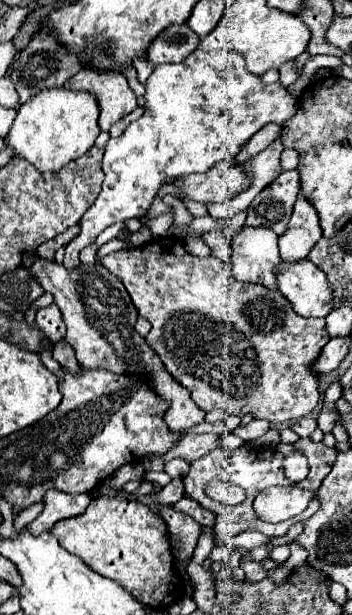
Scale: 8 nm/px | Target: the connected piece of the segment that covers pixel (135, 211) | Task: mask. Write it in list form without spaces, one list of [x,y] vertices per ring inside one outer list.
[[[197,48],[195,52],[191,52],[191,54],[189,54],[183,62],[179,62],[179,64],[159,64],[159,66],[153,70],[153,74],[149,76],[145,88],[147,88],[147,92],[145,92],[145,100],[147,100],[147,102],[145,102],[145,112],[143,112],[143,116],[141,116],[139,120],[131,122],[131,124],[127,126],[127,130],[125,130],[121,136],[109,138],[109,142],[107,142],[107,146],[105,146],[105,156],[103,156],[103,172],[105,172],[103,190],[101,190],[101,194],[97,196],[97,200],[93,202],[93,206],[83,214],[83,218],[81,218],[81,222],[79,222],[81,234],[79,234],[75,240],[71,240],[71,242],[67,244],[67,248],[65,248],[63,266],[67,266],[67,268],[73,268],[73,266],[79,264],[79,252],[81,252],[85,246],[93,244],[95,238],[97,238],[107,226],[111,226],[111,224],[115,224],[115,222],[129,220],[129,218],[143,218],[145,212],[147,212],[147,208],[151,206],[151,202],[153,202],[153,198],[155,198],[159,186],[163,184],[165,178],[181,178],[181,176],[189,176],[189,174],[195,174],[195,172],[207,172],[213,164],[223,162],[223,160],[229,160],[229,158],[235,158],[237,152],[247,144],[247,140],[249,140],[255,132],[259,132],[259,130],[261,130],[263,126],[267,126],[267,124],[283,126],[289,118],[295,116],[295,112],[297,112],[297,108],[299,108],[299,106],[297,106],[297,100],[295,100],[281,84],[263,84],[259,76],[253,76],[253,74],[245,68],[243,56],[237,54],[237,52],[229,52],[229,50],[205,52],[205,50],[199,50],[199,48]]]

